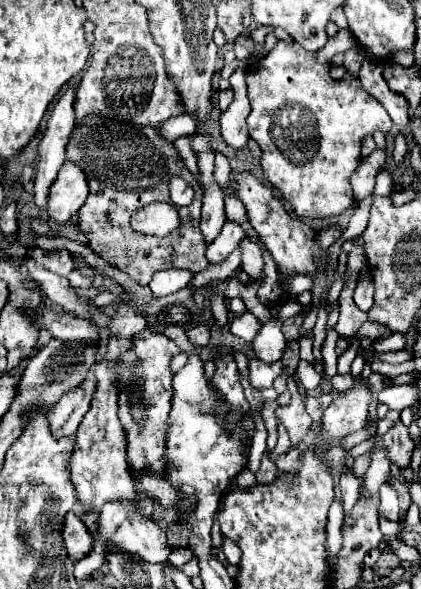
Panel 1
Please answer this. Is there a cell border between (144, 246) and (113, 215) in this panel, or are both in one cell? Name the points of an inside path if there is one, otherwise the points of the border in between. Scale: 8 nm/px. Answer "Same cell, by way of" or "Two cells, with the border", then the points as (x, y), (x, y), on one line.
Same cell, by way of (126, 229)

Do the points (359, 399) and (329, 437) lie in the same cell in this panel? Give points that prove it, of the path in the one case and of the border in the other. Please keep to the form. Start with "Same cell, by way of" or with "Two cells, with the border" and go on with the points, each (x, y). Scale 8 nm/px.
Same cell, by way of (348, 402)

